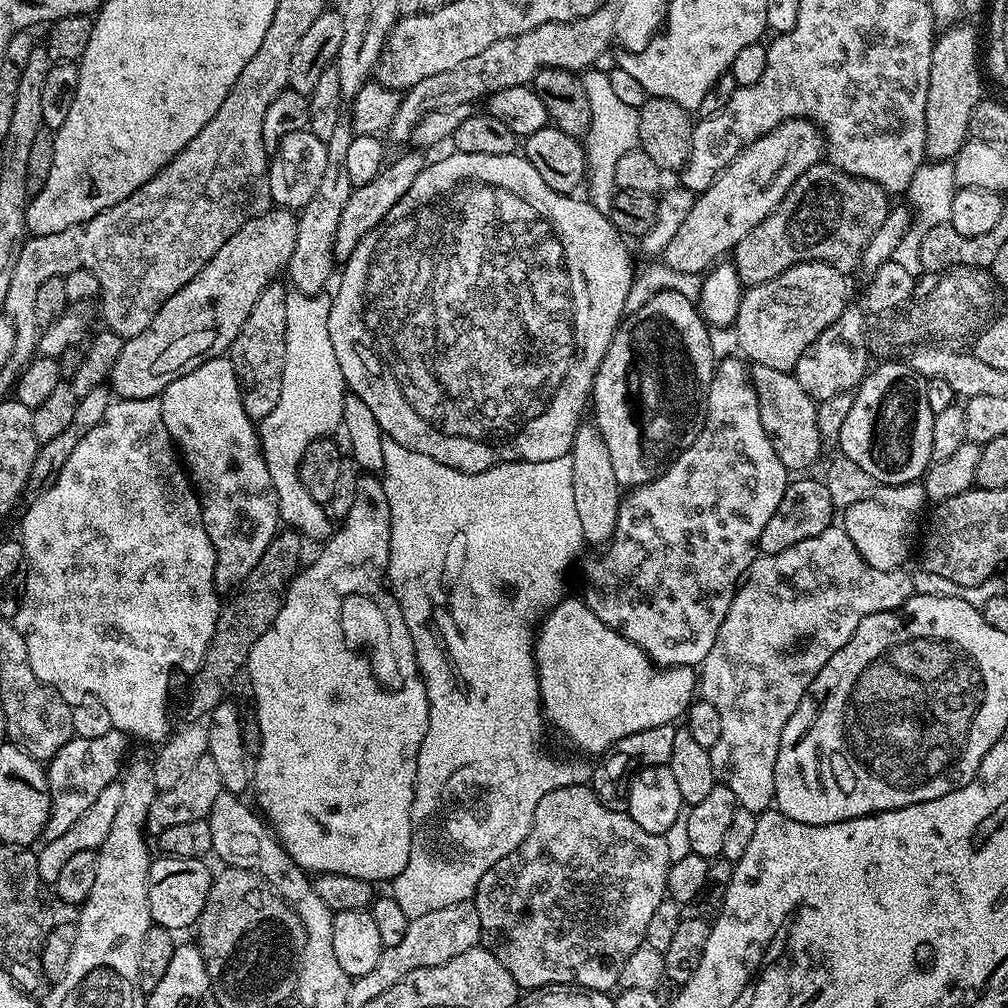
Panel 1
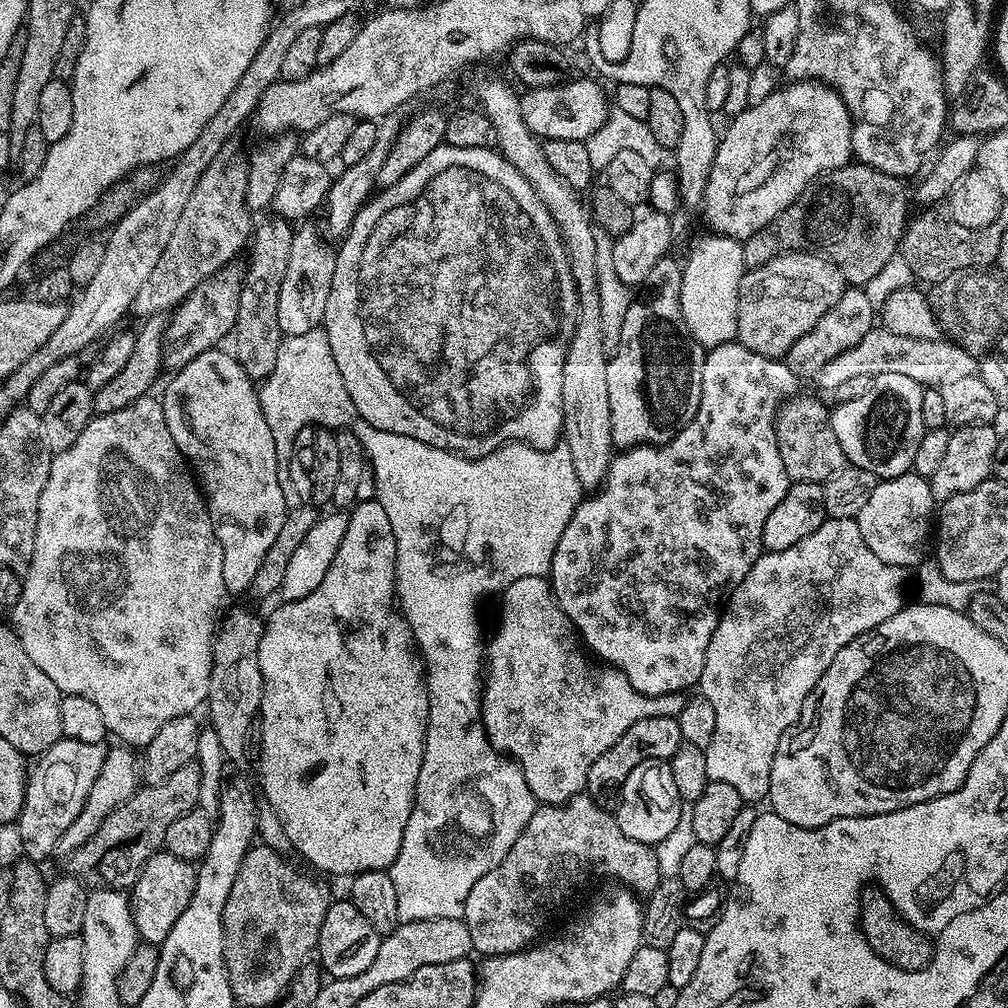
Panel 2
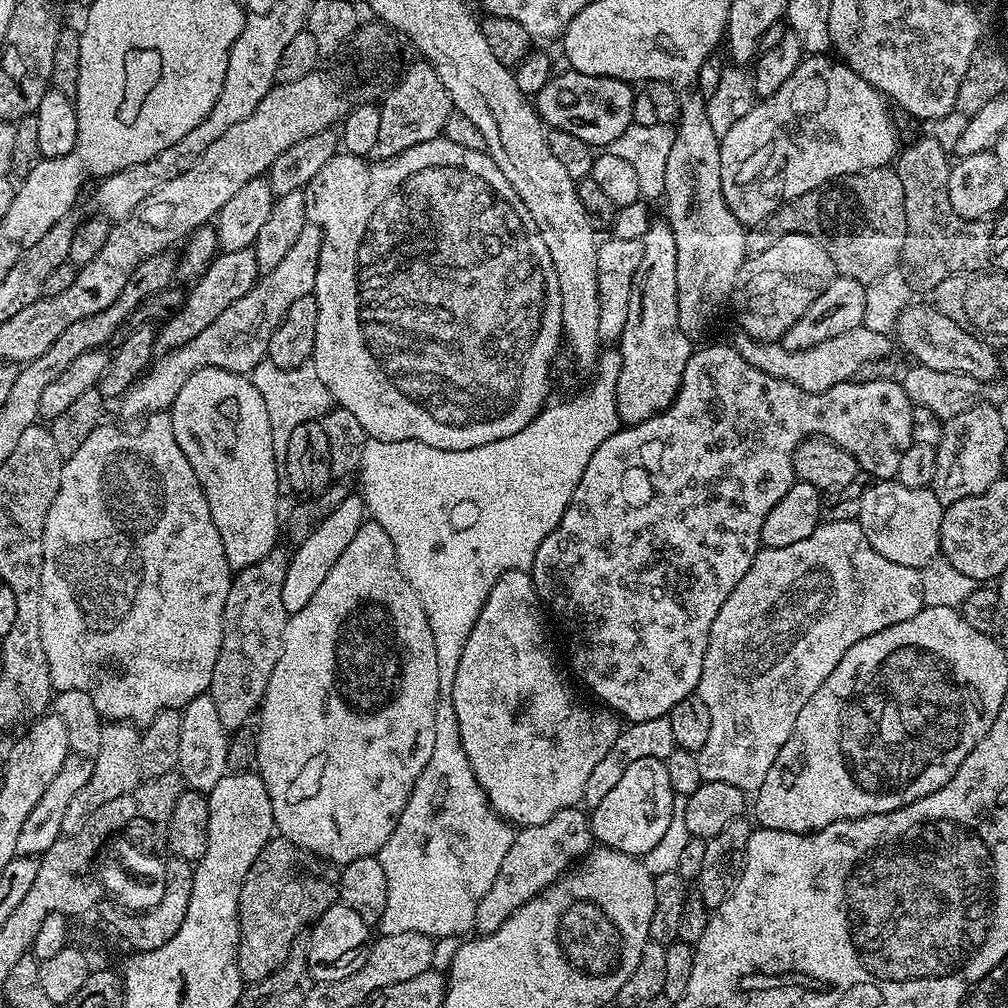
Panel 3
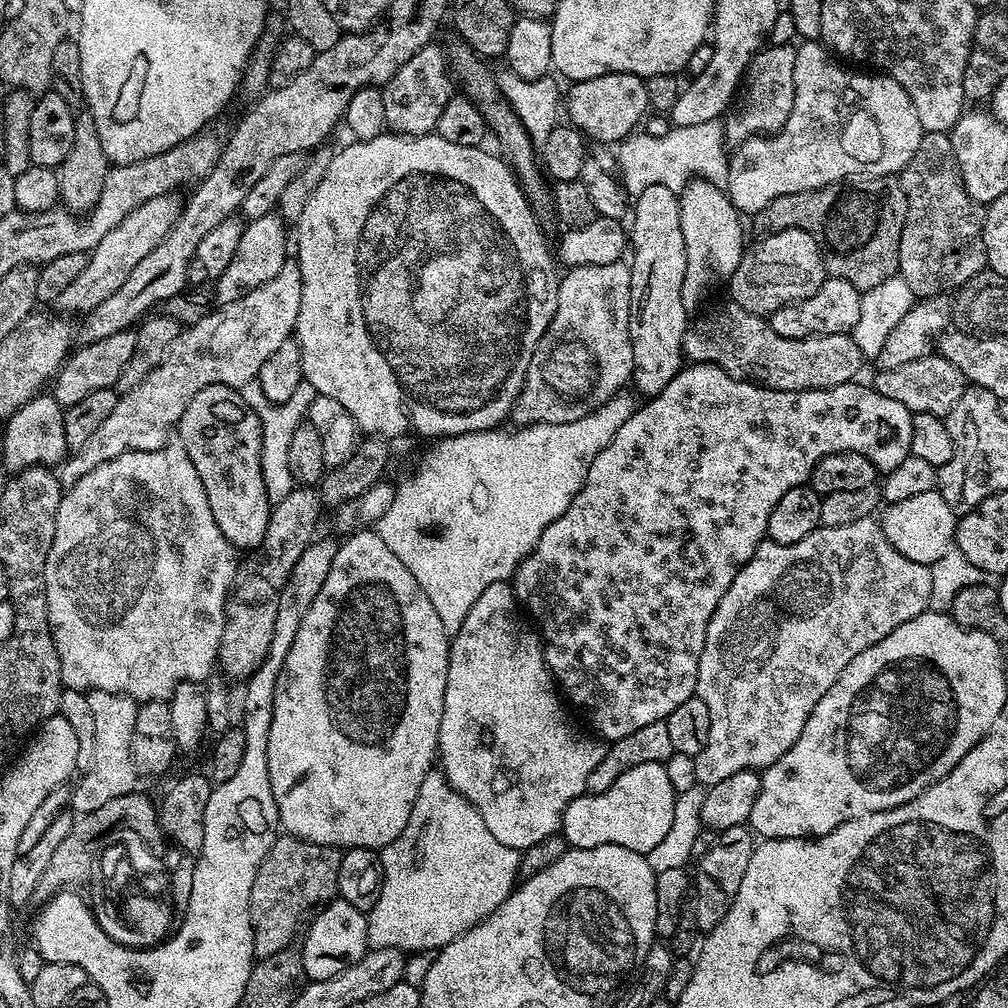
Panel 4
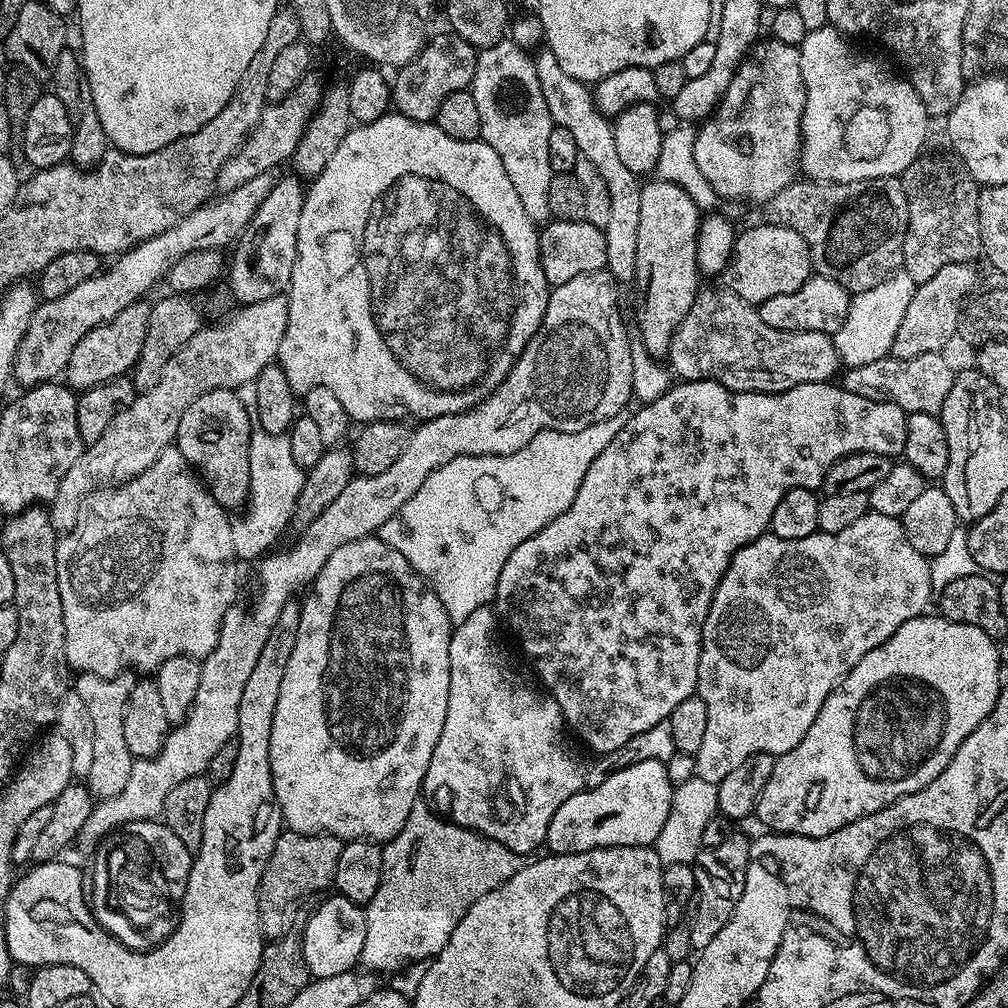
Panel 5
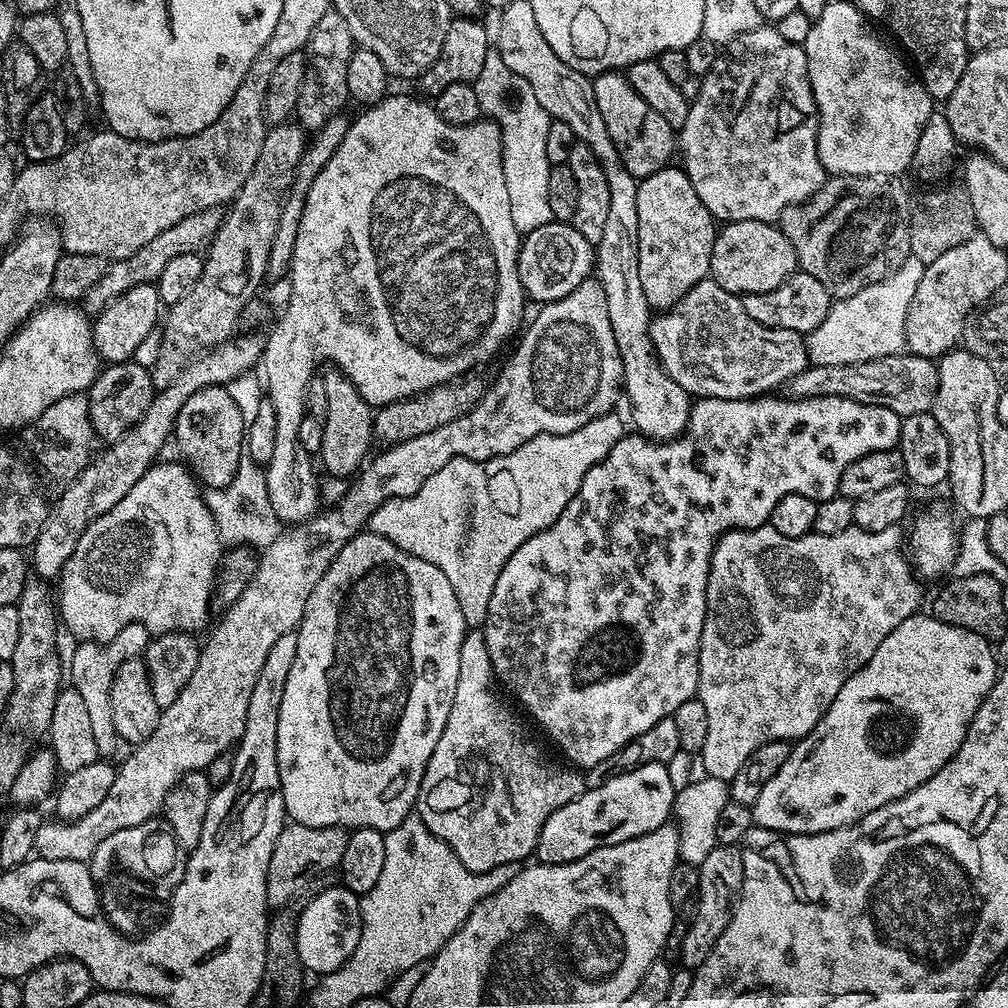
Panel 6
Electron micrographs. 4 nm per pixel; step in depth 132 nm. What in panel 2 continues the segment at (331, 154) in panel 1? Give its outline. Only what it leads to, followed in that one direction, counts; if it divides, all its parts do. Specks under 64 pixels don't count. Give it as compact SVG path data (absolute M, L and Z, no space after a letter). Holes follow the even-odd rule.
M304 224L293 231L290 262L286 265L286 274L282 278L278 294L278 326L285 337L305 334L306 331L312 331L323 325L335 265L335 251L324 245L319 234L310 225Z

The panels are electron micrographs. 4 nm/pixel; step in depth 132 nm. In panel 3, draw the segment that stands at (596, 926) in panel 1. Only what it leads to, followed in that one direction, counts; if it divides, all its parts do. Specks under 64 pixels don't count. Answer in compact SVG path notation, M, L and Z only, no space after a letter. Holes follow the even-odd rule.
M579 807L554 814L550 822L520 828L512 837L510 850L506 850L506 858L498 869L498 878L494 878L494 886L490 886L490 890L482 894L482 902L478 902L475 931L483 934L498 930L498 926L502 926L502 922L506 922L514 910L530 902L530 898L560 879L577 861L587 856L593 847L592 825Z

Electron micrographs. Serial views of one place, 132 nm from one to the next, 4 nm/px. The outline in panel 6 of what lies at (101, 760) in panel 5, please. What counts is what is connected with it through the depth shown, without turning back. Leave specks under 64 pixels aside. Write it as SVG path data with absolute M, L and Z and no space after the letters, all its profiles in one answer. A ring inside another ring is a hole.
M131 624L118 630L118 634L114 634L114 638L107 640L104 644L77 643L72 659L67 665L67 675L68 672L72 675L70 686L74 690L78 690L78 694L86 706L86 711L90 713L90 726L94 733L94 743L98 746L98 757L100 758L112 758L112 755L119 748L122 748L118 730L114 730L114 710L110 702L110 686L114 682L114 674L122 662L137 659L147 648L149 639L150 633L144 624Z

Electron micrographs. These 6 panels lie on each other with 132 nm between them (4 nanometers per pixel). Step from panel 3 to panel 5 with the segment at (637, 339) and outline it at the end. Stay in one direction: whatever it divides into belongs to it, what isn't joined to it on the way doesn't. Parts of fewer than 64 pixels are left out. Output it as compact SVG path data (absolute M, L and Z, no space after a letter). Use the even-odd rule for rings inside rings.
M659 178L641 187L642 206L638 210L638 258L636 259L636 328L640 331L638 342L651 356L664 358L668 355L668 347L676 327L686 318L686 310L694 302L698 289L702 284L702 273L696 264L696 239L702 219L701 209L696 207L690 194L682 186L675 185Z

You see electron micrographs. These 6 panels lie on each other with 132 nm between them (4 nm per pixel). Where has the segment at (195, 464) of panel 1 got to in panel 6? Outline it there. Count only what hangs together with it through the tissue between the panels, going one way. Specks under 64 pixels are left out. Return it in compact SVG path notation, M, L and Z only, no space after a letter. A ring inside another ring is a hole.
M227 387L203 388L189 398L176 419L175 440L185 456L187 467L201 485L214 489L231 483L240 465L240 457L246 452L246 423Z

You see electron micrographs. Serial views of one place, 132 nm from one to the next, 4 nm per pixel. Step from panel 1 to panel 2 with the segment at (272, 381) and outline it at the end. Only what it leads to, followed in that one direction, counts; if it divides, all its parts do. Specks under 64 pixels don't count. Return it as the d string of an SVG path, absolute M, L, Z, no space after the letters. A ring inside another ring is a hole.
M268 220L265 224L257 223L250 236L252 257L248 260L248 268L244 272L244 283L240 289L240 305L236 315L236 360L246 370L246 374L254 382L263 382L274 370L282 341L282 333L278 326L278 294L282 286L282 278L286 274L286 265L290 262L290 242L293 225L284 220Z

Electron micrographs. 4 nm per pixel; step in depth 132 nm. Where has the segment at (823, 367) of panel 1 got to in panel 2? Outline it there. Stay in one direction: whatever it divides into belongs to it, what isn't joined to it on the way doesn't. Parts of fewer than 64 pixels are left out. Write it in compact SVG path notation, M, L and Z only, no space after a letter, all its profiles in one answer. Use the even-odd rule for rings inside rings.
M845 287L838 302L834 302L834 306L830 310L826 310L826 314L822 314L822 318L818 318L818 322L814 322L814 326L810 326L810 330L806 330L806 334L802 334L802 338L798 338L798 342L794 342L794 346L790 346L790 350L782 359L796 377L815 377L816 372L822 370L822 366L826 366L826 362L838 358L838 354L842 354L842 350L850 350L850 346L862 342L862 338L872 331L877 320L877 305L872 304L870 298L866 298L863 287Z

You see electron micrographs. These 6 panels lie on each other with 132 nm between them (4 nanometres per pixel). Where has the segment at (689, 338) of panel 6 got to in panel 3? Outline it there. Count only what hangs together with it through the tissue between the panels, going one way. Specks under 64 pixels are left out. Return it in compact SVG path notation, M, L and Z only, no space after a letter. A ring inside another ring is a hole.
M858 327L846 330L846 334L838 334L838 338L829 338L826 342L818 342L818 346L810 346L810 350L786 350L778 342L756 340L753 336L737 335L734 347L746 362L766 374L779 380L790 382L807 392L825 392L839 384L855 381L859 368L866 362L887 360L893 355L894 340L889 333Z

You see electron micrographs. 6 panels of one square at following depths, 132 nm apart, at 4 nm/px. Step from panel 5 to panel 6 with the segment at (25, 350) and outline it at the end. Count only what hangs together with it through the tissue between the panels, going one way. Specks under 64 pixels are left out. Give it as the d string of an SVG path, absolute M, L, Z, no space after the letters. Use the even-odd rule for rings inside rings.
M207 208L201 212L190 214L182 218L170 230L162 230L154 238L154 242L146 242L142 250L134 253L129 260L114 260L105 267L102 278L98 278L98 286L94 286L82 301L82 308L85 313L95 314L113 300L118 299L126 290L130 290L136 284L155 284L156 279L166 270L166 265L170 258L178 258L178 254L190 254L191 252L203 249L205 245L215 236L216 231L220 229L225 213L220 208Z

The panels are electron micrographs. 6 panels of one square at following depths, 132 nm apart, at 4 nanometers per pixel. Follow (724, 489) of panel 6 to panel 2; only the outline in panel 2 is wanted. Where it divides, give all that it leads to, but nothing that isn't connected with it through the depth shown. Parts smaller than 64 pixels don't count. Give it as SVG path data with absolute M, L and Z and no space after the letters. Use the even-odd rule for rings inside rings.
M739 342L707 349L702 366L702 398L698 402L698 414L694 414L691 422L666 445L617 451L610 462L610 470L604 483L589 495L592 496L589 500L588 497L581 499L566 530L562 530L562 538L558 538L558 546L552 559L552 594L560 603L561 610L568 615L568 621L576 629L583 647L597 661L610 664L626 674L634 690L647 696L661 696L671 692L684 694L699 685L706 646L710 646L710 638L720 621L722 605L732 589L740 585L746 574L750 574L754 562L761 556L764 546L762 526L766 526L766 517L773 512L774 506L778 506L778 502L786 498L790 481L786 466L782 466L782 454L778 454L776 412L785 398L797 395L796 384L798 377L788 369L783 359L754 354L754 350ZM882 374L873 379L870 390L854 402L842 402L831 409L834 434L842 442L844 459L851 467L870 470L880 480L889 480L909 471L914 450L926 431L922 422L924 388L906 374Z

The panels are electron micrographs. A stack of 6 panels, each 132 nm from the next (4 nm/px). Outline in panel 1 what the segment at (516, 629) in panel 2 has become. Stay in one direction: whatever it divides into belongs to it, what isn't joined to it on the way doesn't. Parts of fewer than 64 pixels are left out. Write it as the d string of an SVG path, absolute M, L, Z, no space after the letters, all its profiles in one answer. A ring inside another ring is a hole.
M565 598L553 608L548 609L535 629L534 651L536 654L536 677L540 683L540 702L544 709L544 719L551 727L553 724L580 752L603 754L618 742L622 742L622 738L630 738L630 734L638 734L638 730L650 730L650 726L676 724L679 721L679 716L681 719L687 713L692 701L697 699L698 696L698 672L695 667L661 668L659 664L654 664L652 659L634 642L630 642L618 630L606 626L606 622L602 622L602 618L598 618L598 614L594 614L594 610L590 610L590 606L586 606L583 599L580 598L576 598L576 600Z

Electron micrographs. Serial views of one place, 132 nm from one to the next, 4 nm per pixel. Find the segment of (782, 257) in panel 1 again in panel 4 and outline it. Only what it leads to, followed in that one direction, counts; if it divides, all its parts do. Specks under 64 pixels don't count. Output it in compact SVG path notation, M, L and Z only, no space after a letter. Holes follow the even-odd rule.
M873 176L871 178L852 178L846 180L840 180L837 184L827 184L821 188L815 188L814 190L806 190L805 192L799 192L798 194L782 194L782 198L774 198L774 202L770 202L770 206L762 206L762 210L758 210L751 217L750 228L757 233L757 237L763 238L766 236L772 236L776 231L781 228L797 228L802 230L806 234L810 234L814 238L814 242L818 242L820 247L820 253L824 259L824 267L829 277L837 280L845 280L850 282L850 286L854 286L858 291L863 294L869 292L874 286L880 285L882 282L886 282L886 278L897 275L900 271L900 239L902 238L902 226L906 222L906 210L908 209L908 203L906 202L906 194L902 190L899 179L892 176Z

